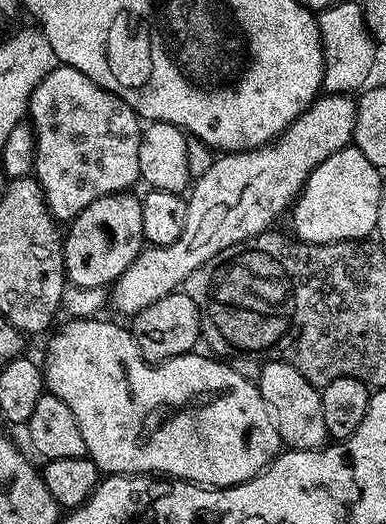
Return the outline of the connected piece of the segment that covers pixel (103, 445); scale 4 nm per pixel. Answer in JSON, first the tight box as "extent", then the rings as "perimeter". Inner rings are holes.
{"extent":[43,318,283,486],"perimeter":[[[77,318],[74,322],[69,322],[53,339],[49,342],[49,347],[45,350],[45,362],[43,361],[43,373],[48,393],[59,396],[67,408],[71,408],[75,421],[79,424],[79,432],[83,432],[83,444],[85,453],[92,458],[98,471],[106,475],[111,474],[132,474],[134,476],[168,476],[173,480],[182,482],[196,482],[198,486],[234,486],[240,482],[246,482],[256,476],[260,470],[265,469],[278,454],[282,453],[283,443],[279,432],[273,423],[271,412],[263,400],[263,396],[257,390],[254,383],[243,380],[239,372],[235,372],[224,361],[216,357],[208,356],[204,358],[198,352],[180,354],[174,358],[167,359],[166,362],[147,362],[145,357],[139,352],[135,344],[132,333],[121,326],[116,326],[113,322],[100,322],[97,318]]]}

